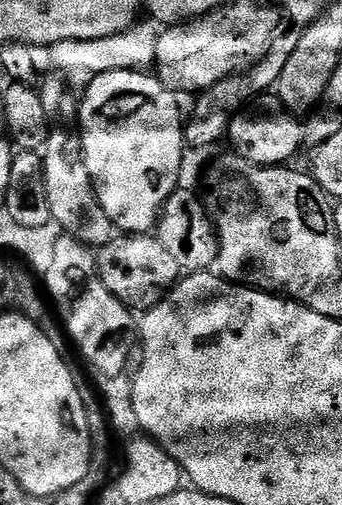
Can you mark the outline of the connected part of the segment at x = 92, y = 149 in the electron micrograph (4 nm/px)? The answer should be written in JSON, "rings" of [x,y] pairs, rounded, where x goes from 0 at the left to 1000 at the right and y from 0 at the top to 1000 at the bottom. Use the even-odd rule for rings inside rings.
{"rings":[[[316,141],[281,156],[237,186],[234,192],[234,261],[240,265],[240,297],[246,323],[257,331],[257,347],[275,364],[292,410],[304,410],[304,426],[327,440],[336,455],[360,463],[439,461],[462,444],[462,428],[474,424],[480,402],[500,390],[509,376],[523,372],[520,349],[532,343],[532,295],[538,297],[538,216],[520,210],[523,186],[503,182],[480,164],[468,164],[459,150],[436,143],[401,145],[398,141]]]}

